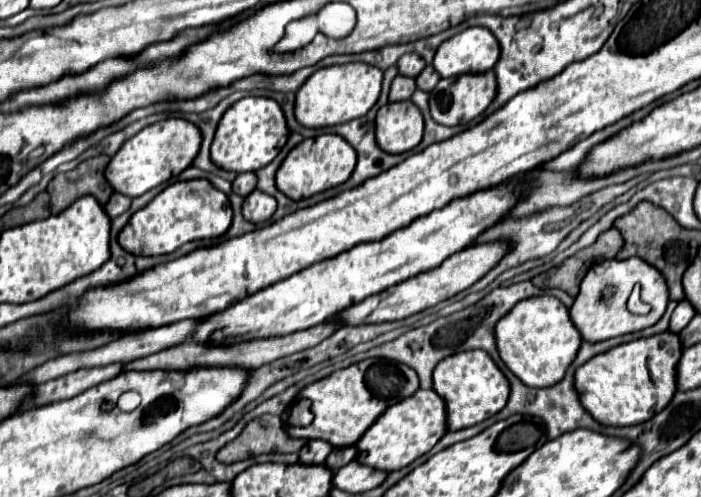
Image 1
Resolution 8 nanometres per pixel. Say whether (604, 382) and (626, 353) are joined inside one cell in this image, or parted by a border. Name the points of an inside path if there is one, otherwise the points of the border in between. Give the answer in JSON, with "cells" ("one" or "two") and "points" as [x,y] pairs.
{"cells":"one","points":[[624,367]]}

